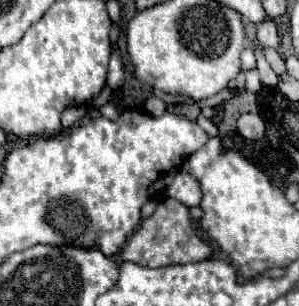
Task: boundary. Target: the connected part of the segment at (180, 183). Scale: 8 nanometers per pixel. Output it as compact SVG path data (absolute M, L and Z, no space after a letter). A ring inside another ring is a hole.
M182 171L174 177L170 187L166 189L166 195L182 201L188 207L198 207L202 203L202 197L204 197L198 179L192 177L190 173L182 173Z

